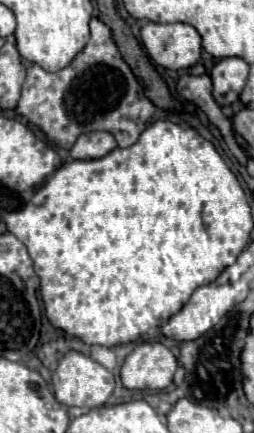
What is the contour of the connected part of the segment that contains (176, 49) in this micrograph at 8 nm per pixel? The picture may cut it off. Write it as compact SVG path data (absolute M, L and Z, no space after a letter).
M148 22L140 30L140 38L150 58L168 70L192 68L200 60L200 34L190 24Z

